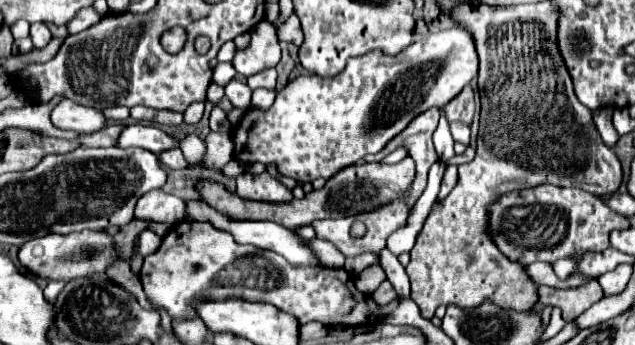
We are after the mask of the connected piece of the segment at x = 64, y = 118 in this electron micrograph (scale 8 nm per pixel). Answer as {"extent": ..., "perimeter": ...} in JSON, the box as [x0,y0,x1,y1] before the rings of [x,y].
{"extent":[52,98,106,134],"perimeter":[[[64,98],[60,104],[56,104],[52,108],[52,124],[60,130],[72,130],[78,134],[92,134],[96,130],[100,130],[106,122],[104,114],[88,108],[88,106],[80,106],[68,98]]]}

